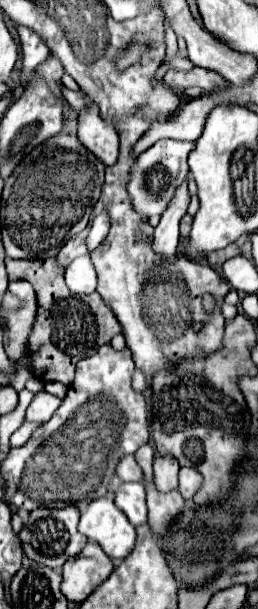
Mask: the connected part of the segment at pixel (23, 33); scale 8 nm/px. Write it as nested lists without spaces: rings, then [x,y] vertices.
[[[18,28],[18,36],[20,36],[20,44],[22,44],[22,74],[20,77],[21,85],[27,86],[28,77],[34,74],[34,70],[50,56],[48,46],[40,40],[40,36],[36,32],[32,32],[30,28]]]

